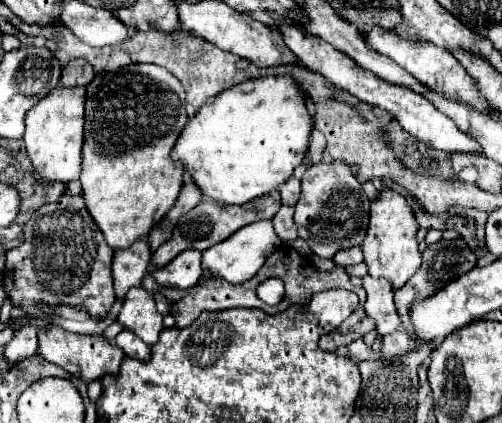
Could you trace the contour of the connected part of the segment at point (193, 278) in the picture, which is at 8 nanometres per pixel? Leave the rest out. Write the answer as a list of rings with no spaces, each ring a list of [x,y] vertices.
[[[182,251],[172,259],[164,269],[154,271],[154,279],[166,287],[194,287],[202,275],[202,253],[200,251]]]

